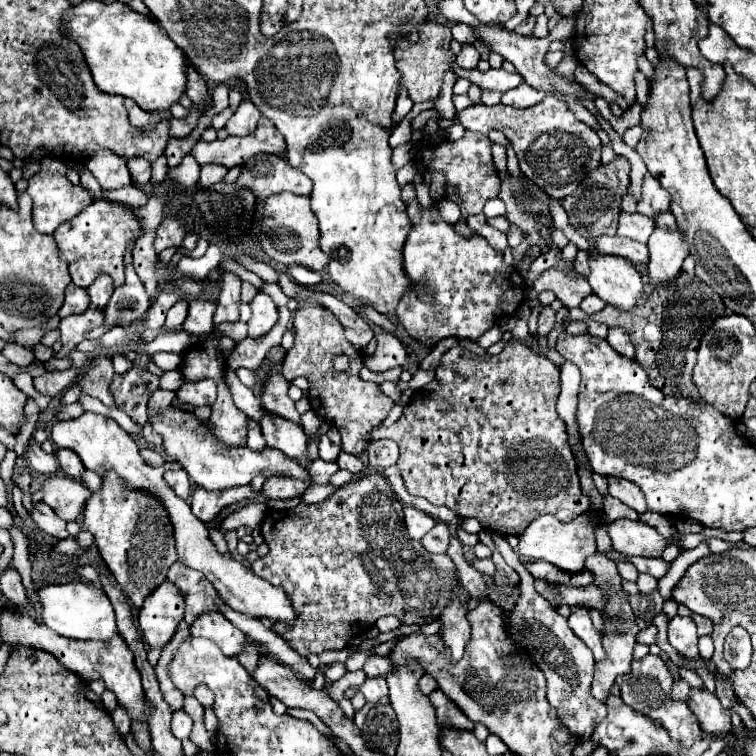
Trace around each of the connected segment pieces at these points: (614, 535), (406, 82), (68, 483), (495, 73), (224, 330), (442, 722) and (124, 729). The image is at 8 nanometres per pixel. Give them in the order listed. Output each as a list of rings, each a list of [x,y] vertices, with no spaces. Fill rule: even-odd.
[[[615,520],[609,524],[609,536],[613,548],[629,556],[659,558],[667,546],[667,540],[649,524],[637,520]]]
[[[429,22],[423,24],[423,28],[419,28],[419,42],[413,46],[413,44],[407,44],[407,42],[401,42],[399,48],[395,50],[395,56],[397,56],[397,68],[401,72],[401,88],[407,88],[409,90],[409,96],[413,102],[425,102],[425,100],[433,100],[441,86],[443,86],[443,74],[447,70],[451,70],[451,64],[455,62],[455,54],[451,52],[449,44],[453,40],[451,36],[451,30],[443,24],[435,24],[435,22]]]
[[[55,476],[51,480],[47,480],[41,490],[45,492],[43,502],[49,504],[59,518],[63,518],[65,522],[77,520],[79,512],[83,512],[89,496],[93,496],[93,492],[89,488],[85,488],[81,482],[67,478],[67,476]]]
[[[457,68],[455,74],[459,78],[465,78],[469,80],[471,84],[477,84],[479,88],[485,88],[485,90],[499,90],[499,92],[507,92],[507,90],[513,90],[517,88],[523,78],[517,74],[517,72],[507,72],[503,68],[491,68],[487,72],[479,72],[477,68],[473,70],[463,70],[463,68]]]
[[[223,323],[216,327],[222,334],[231,337],[236,343],[247,337],[246,323]]]
[[[435,690],[429,694],[431,704],[437,710],[437,722],[440,732],[443,728],[455,728],[460,730],[473,731],[475,724],[465,716],[459,709],[457,704],[443,692],[443,690]]]
[[[117,704],[117,708],[111,712],[111,718],[113,718],[113,724],[115,724],[119,736],[125,738],[125,734],[127,734],[129,728],[131,728],[131,718],[129,718],[129,714],[125,712],[125,708],[123,708],[121,704]]]

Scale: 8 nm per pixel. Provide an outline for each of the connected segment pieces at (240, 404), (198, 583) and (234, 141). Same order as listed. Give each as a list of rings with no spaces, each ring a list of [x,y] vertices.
[[[225,370],[225,384],[229,386],[231,394],[233,394],[233,400],[235,400],[235,406],[245,412],[247,416],[251,416],[253,420],[259,422],[259,418],[263,418],[265,410],[261,408],[259,404],[259,398],[237,378],[237,374],[233,370]]]
[[[177,560],[169,568],[167,580],[177,584],[185,598],[185,622],[187,624],[191,624],[205,610],[217,610],[219,594],[213,588],[213,584],[209,584],[209,580],[205,580],[201,572],[187,568],[181,560]]]
[[[261,116],[255,132],[251,132],[249,136],[229,136],[225,140],[197,142],[191,154],[199,164],[213,162],[233,168],[259,154],[275,154],[279,158],[285,158],[285,138],[281,136],[281,132],[277,132],[277,128],[273,128],[273,124],[269,124],[269,120]]]

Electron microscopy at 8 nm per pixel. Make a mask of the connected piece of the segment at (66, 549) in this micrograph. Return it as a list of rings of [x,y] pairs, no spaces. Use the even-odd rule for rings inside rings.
[[[70,536],[64,540],[60,540],[59,543],[53,548],[53,551],[69,556],[78,556],[85,552],[85,550],[82,549],[77,542],[75,542],[75,539]]]

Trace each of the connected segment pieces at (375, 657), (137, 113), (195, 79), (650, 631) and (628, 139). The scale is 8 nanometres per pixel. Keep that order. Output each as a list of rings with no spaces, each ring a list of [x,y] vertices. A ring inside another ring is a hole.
[[[369,654],[365,666],[363,666],[365,674],[369,678],[377,678],[377,676],[387,676],[391,672],[391,660],[379,654]]]
[[[125,100],[125,108],[127,108],[127,112],[129,112],[129,122],[133,124],[133,126],[137,126],[137,128],[153,128],[159,120],[161,120],[161,114],[159,112],[145,112],[145,110],[141,110],[133,100]]]
[[[187,66],[185,74],[187,74],[185,94],[193,100],[193,104],[201,106],[209,98],[209,84],[203,80],[203,76],[193,66]]]
[[[654,625],[641,630],[637,635],[637,643],[646,644],[648,646],[656,643],[656,636],[657,636],[657,628]]]
[[[641,125],[629,128],[623,134],[623,141],[630,147],[635,148],[644,134],[643,127]]]

